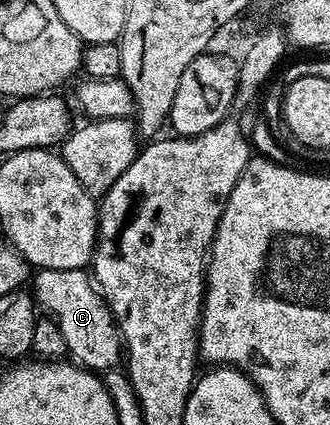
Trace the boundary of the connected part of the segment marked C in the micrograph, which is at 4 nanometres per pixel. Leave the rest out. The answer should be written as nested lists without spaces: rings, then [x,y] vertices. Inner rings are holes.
[[[38,269],[31,280],[31,292],[36,305],[52,318],[61,331],[66,351],[74,361],[94,372],[116,369],[120,365],[123,343],[117,324],[85,270]]]

